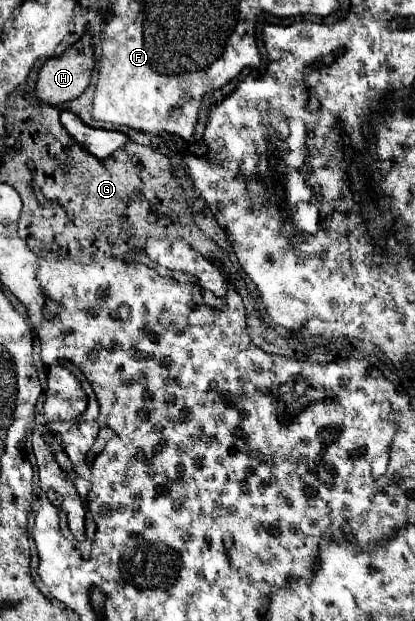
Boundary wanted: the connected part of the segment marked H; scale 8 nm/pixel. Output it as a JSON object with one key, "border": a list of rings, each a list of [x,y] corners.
{"border":[[[85,33],[75,45],[71,45],[61,57],[53,57],[49,59],[41,71],[39,71],[39,79],[37,79],[37,99],[45,101],[49,105],[63,105],[75,97],[79,97],[85,87],[89,85],[91,79],[91,71],[95,65],[95,57],[93,57],[93,35]]]}

